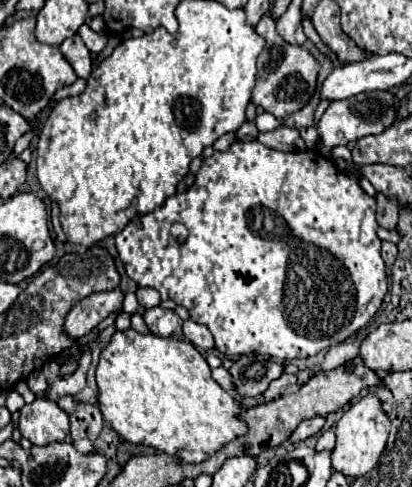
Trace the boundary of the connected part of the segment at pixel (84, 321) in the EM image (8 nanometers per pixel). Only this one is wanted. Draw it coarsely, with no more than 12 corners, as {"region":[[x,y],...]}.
{"region":[[123,291],[93,293],[67,313],[63,333],[79,339],[111,311]]}

